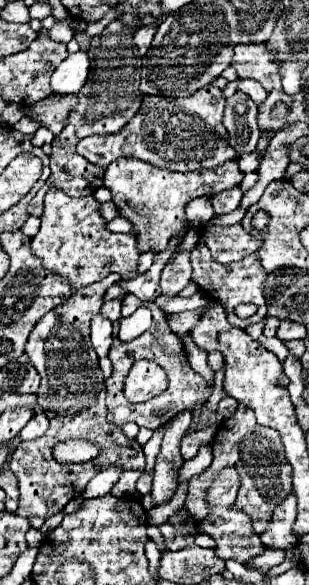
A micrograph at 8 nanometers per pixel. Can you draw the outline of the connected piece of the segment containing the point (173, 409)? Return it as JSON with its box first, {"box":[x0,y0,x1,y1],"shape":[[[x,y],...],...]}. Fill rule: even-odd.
{"box":[106,294,210,428],"shape":[[[128,294],[126,296],[128,300],[124,300],[124,306],[122,306],[122,316],[130,316],[132,312],[136,312],[138,306],[148,306],[152,310],[153,322],[152,326],[142,334],[138,336],[136,340],[130,340],[130,342],[122,342],[118,338],[118,326],[114,324],[114,342],[112,342],[112,348],[110,348],[110,354],[108,358],[112,360],[112,366],[114,366],[114,372],[112,376],[106,380],[106,388],[108,388],[108,422],[116,424],[116,426],[122,426],[126,422],[136,422],[140,426],[146,426],[146,428],[158,428],[160,424],[164,426],[166,422],[170,422],[178,412],[182,410],[192,410],[198,402],[206,400],[210,388],[208,384],[204,382],[204,378],[200,378],[200,374],[196,374],[188,360],[186,360],[186,354],[184,354],[184,348],[182,348],[182,342],[180,338],[170,330],[168,326],[166,314],[154,304],[154,302],[144,302],[144,300],[138,300],[134,294]],[[142,358],[148,358],[148,360],[154,360],[158,362],[166,372],[168,372],[168,388],[158,394],[156,398],[148,400],[148,402],[142,402],[142,404],[132,404],[126,400],[124,392],[122,392],[122,382],[124,382],[124,376],[128,374],[130,366],[134,360],[142,360]]]}

